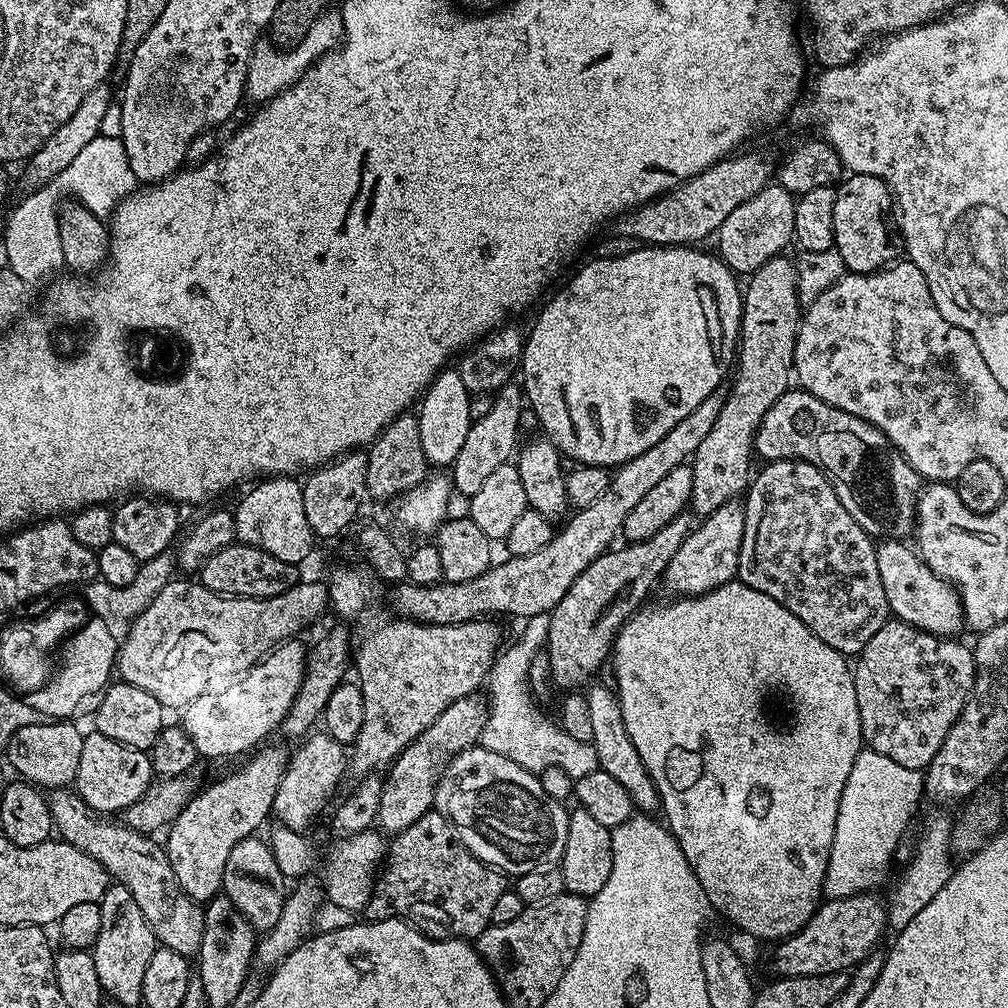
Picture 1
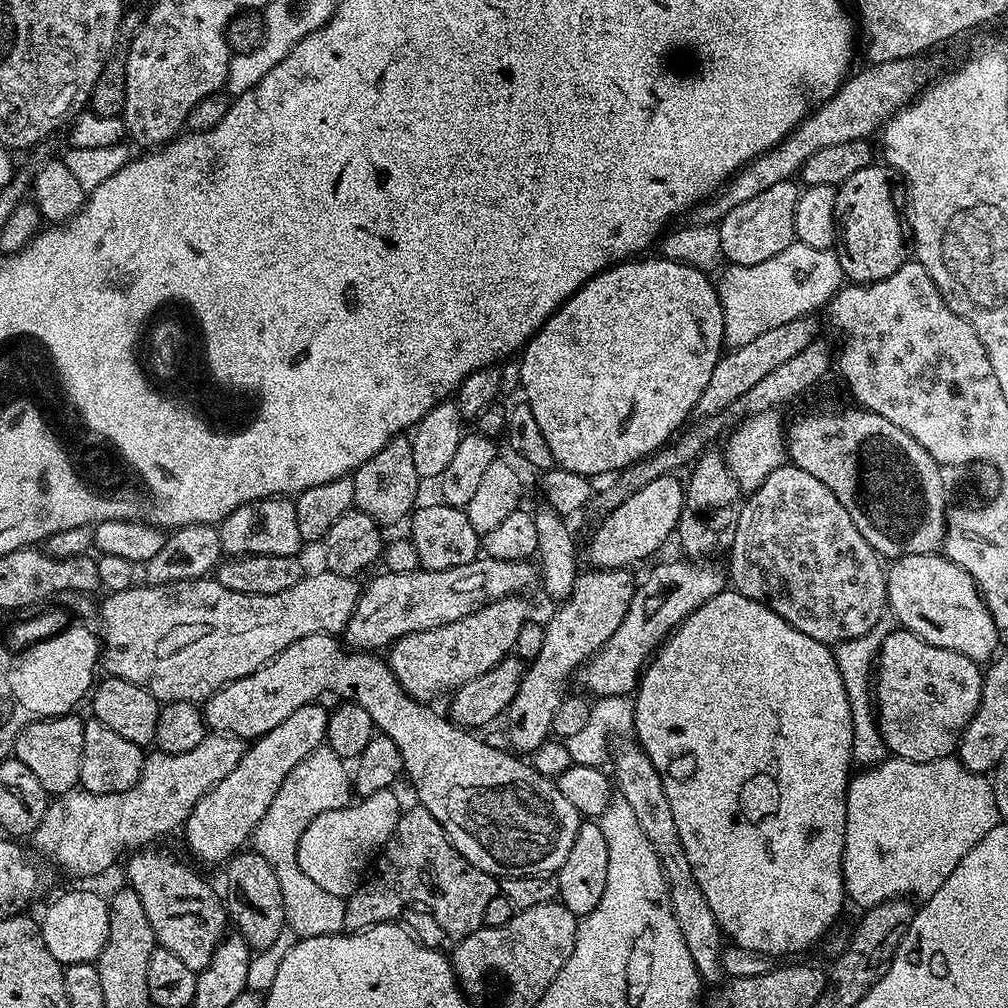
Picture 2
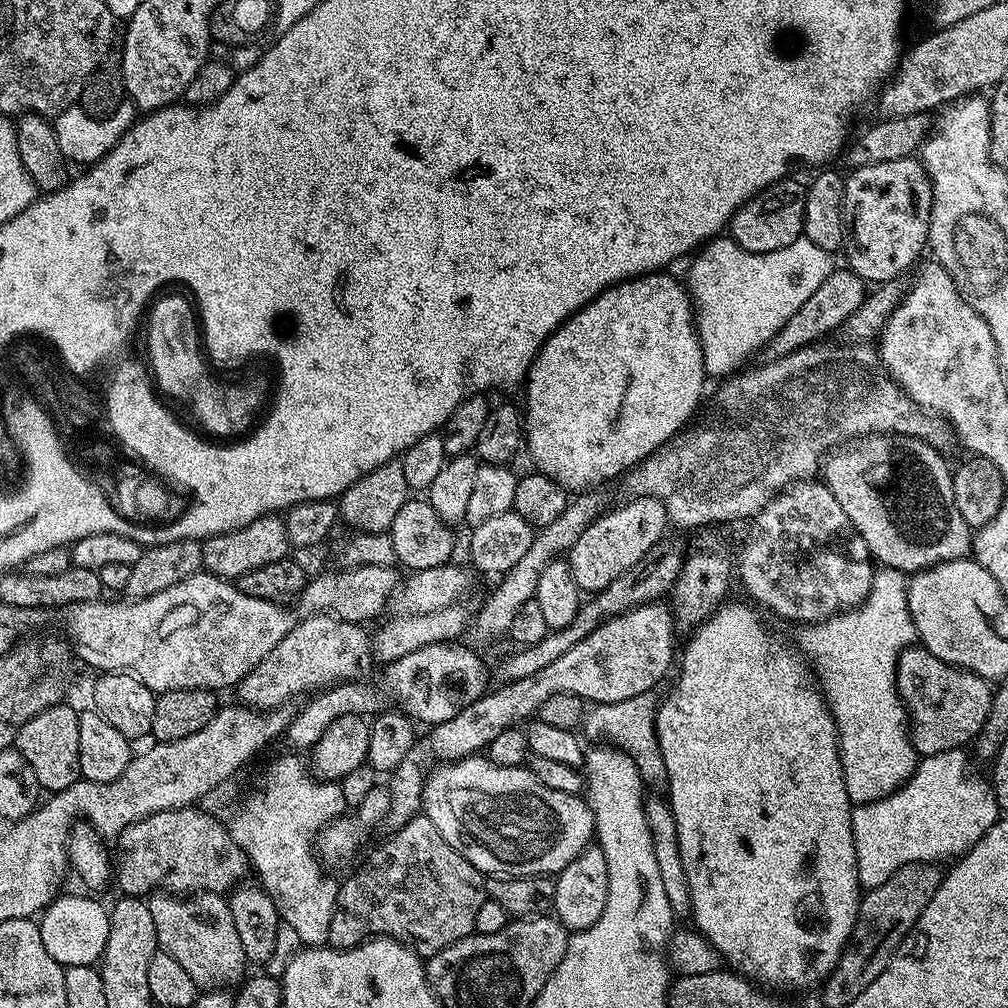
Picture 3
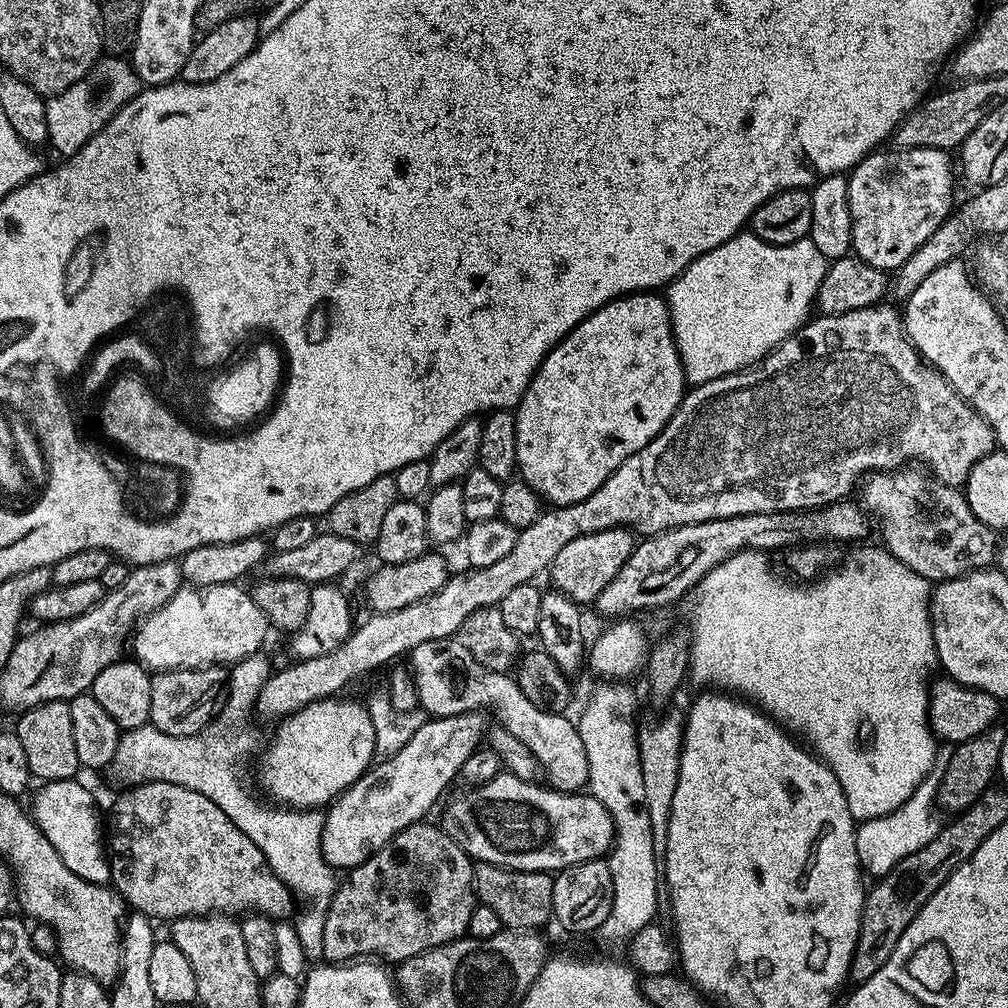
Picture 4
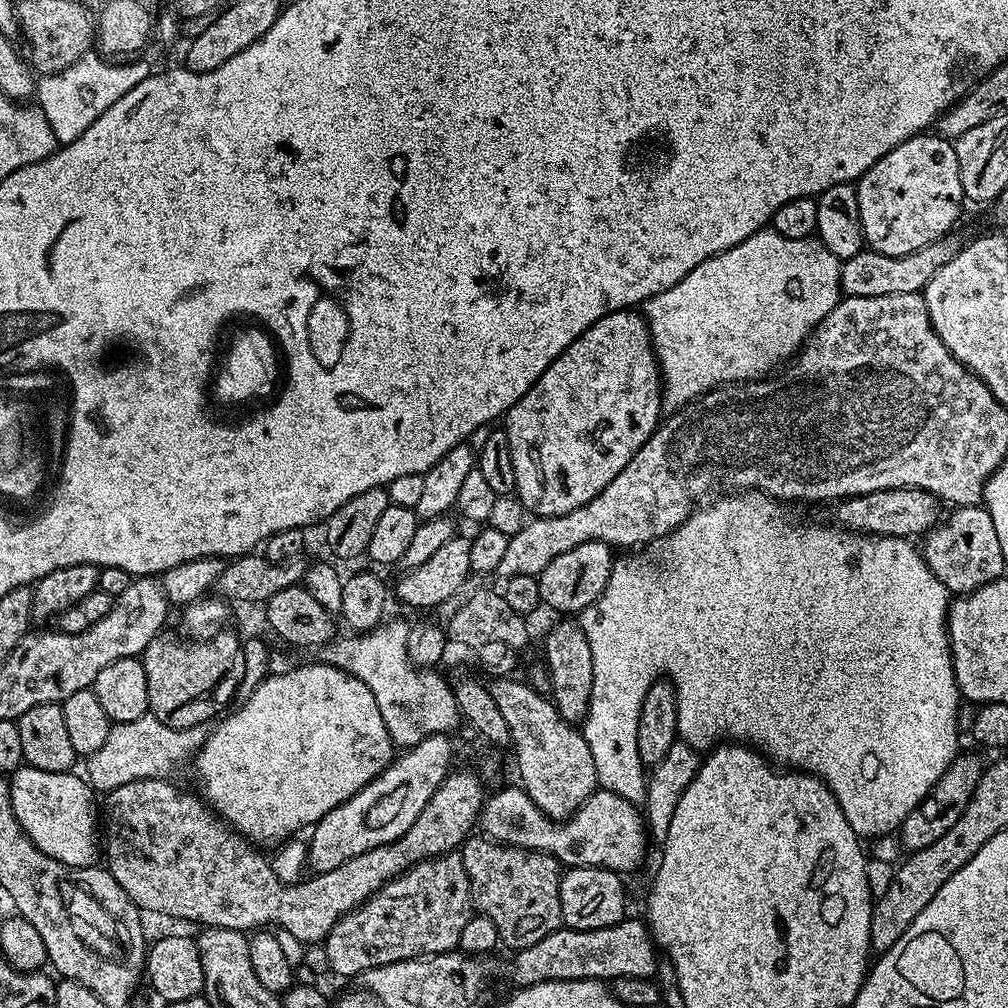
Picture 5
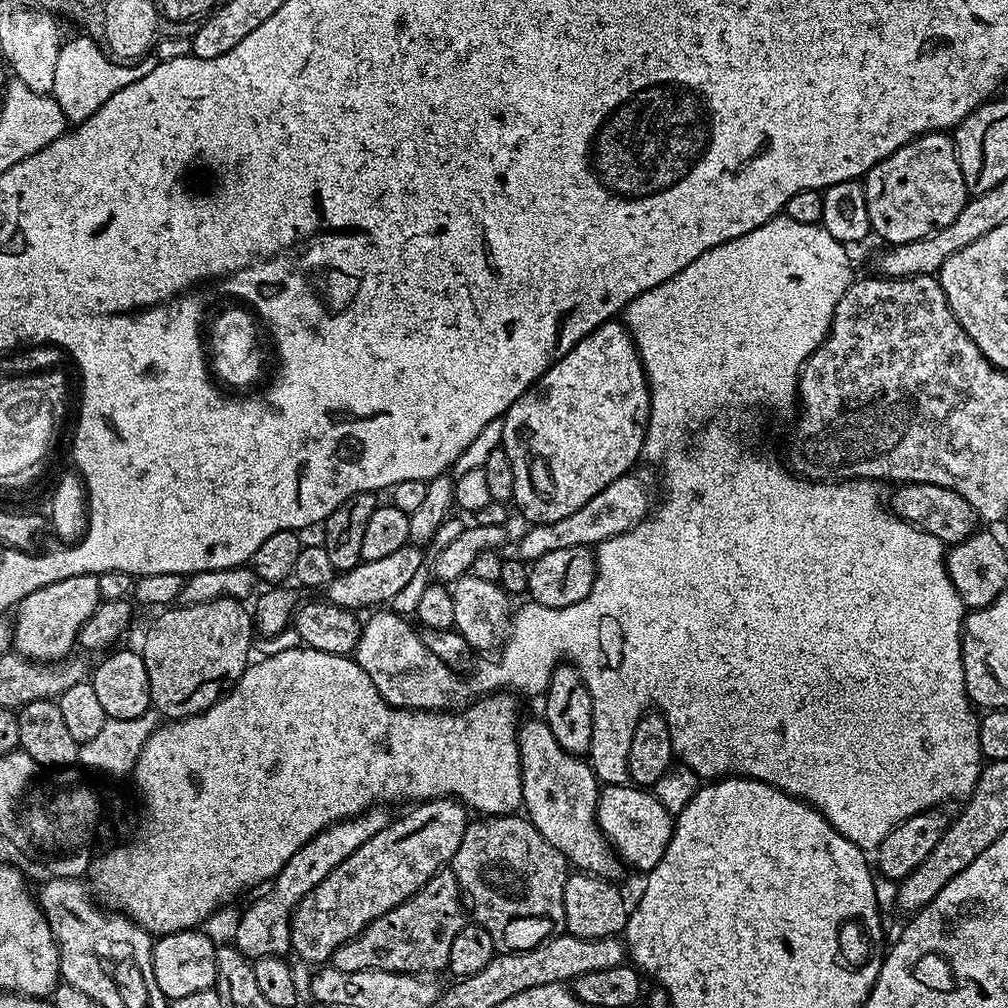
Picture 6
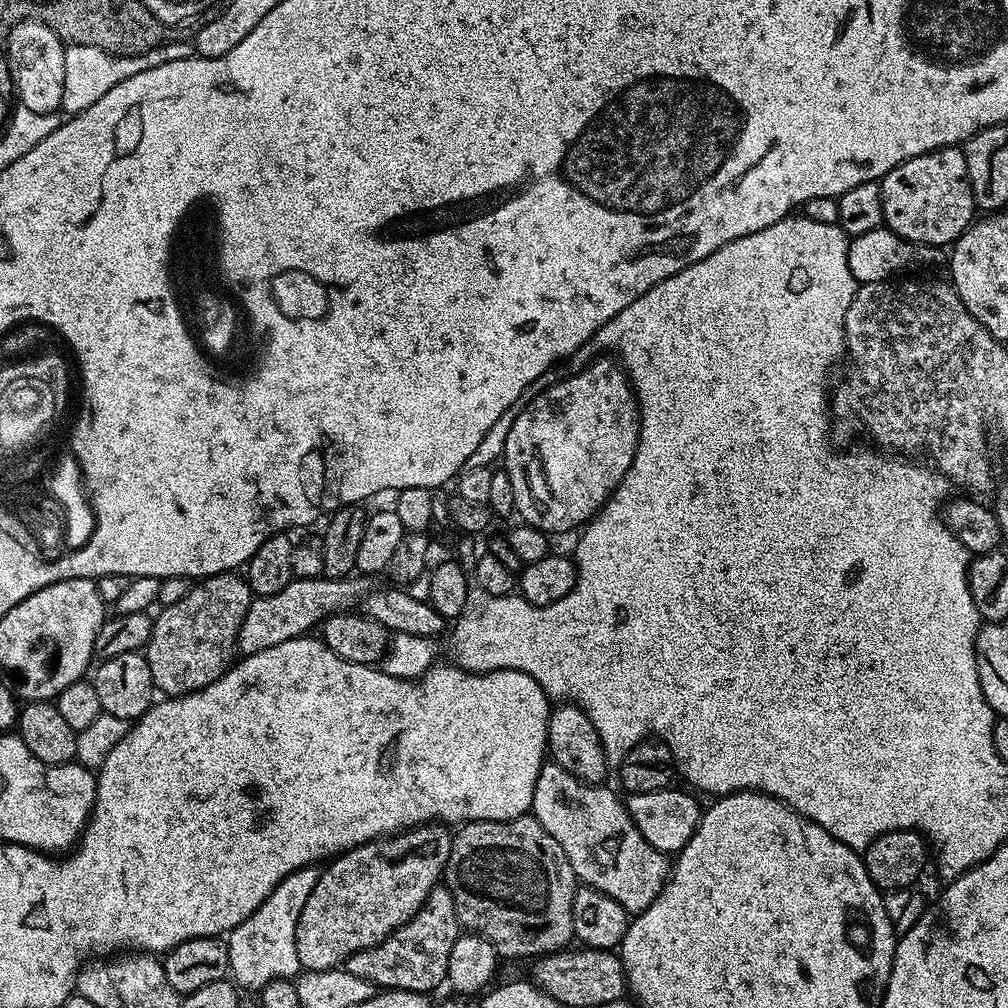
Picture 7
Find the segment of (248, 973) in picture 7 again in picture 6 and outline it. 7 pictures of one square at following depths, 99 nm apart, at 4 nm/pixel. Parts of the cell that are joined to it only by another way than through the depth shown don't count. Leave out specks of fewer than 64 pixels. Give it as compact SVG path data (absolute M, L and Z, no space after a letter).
M377 806L350 820L337 820L335 824L310 838L310 842L302 845L294 858L290 858L290 862L286 862L275 880L271 881L267 889L269 892L245 910L244 917L236 924L234 947L253 961L261 960L263 956L284 956L292 946L290 917L295 912L296 905L303 896L310 894L310 890L314 890L314 886L318 886L318 882L322 882L322 878L326 878L326 874L330 874L330 870L346 862L346 858L350 858L350 854L354 854L354 850L358 850L362 842L370 842L374 834L378 834L390 823L390 816L382 809L383 807Z

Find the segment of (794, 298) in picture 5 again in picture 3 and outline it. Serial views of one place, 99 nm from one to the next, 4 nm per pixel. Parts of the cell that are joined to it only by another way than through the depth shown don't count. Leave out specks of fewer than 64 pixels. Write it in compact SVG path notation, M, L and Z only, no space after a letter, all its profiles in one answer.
M713 238L699 249L696 261L688 272L686 287L692 298L696 330L700 334L704 370L709 377L727 377L741 367L743 360L763 349L782 326L826 282L826 278L834 271L833 253L822 250L822 246L814 246L807 238L790 242L790 246L782 246L782 250L774 250L766 254L747 252L731 240L731 238Z

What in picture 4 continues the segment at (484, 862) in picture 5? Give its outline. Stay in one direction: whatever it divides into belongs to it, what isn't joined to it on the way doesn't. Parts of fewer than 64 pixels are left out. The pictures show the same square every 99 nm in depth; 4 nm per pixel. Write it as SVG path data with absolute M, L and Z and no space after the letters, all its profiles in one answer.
M477 863L474 868L474 887L476 898L481 905L491 908L503 927L508 930L540 930L547 920L553 919L552 914L552 881L547 872L515 872L509 868L499 868L493 864Z

